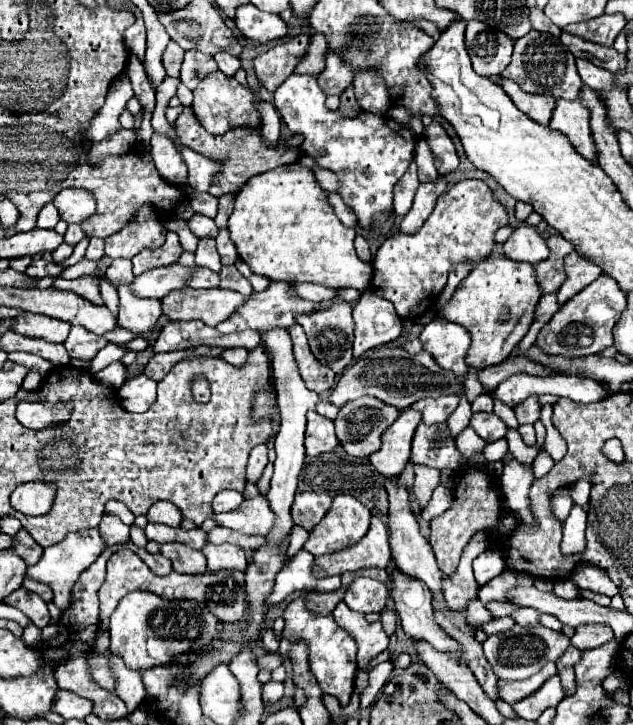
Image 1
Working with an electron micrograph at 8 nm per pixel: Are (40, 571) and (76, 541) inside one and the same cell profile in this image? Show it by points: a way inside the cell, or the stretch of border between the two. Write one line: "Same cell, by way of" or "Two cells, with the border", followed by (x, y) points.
Same cell, by way of (62, 563)

